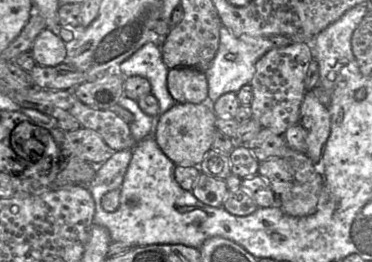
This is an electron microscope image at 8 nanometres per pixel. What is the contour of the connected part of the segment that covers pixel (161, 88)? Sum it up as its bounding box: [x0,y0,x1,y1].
[119,41,176,115]

